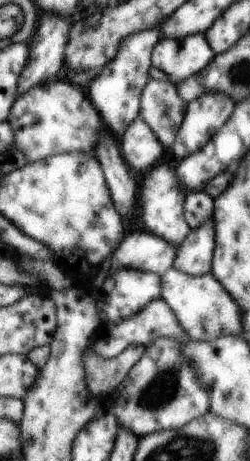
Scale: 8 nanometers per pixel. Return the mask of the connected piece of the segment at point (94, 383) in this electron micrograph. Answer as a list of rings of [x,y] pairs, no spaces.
[[[92,346],[86,348],[82,360],[84,360],[86,382],[88,382],[90,392],[94,396],[114,392],[114,388],[126,378],[126,374],[142,358],[144,351],[145,347],[143,346],[129,346],[124,358],[104,360],[92,350]]]

